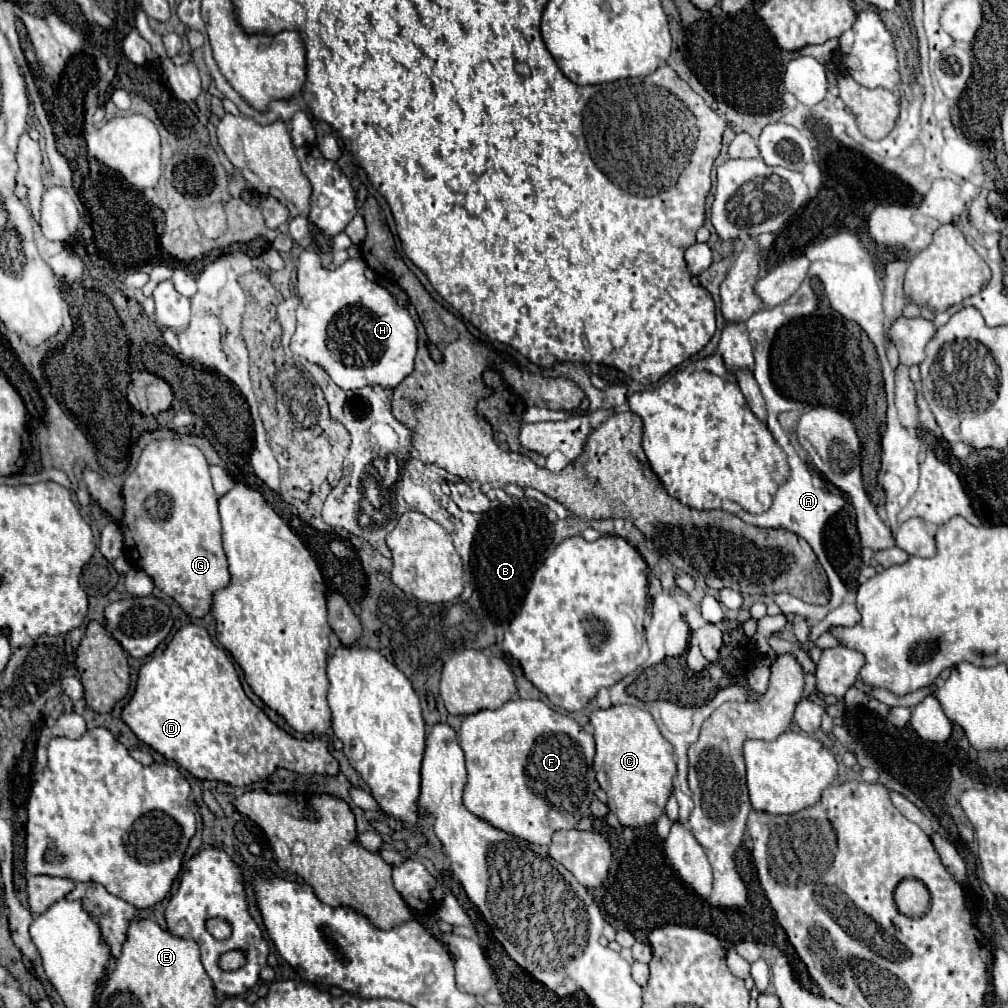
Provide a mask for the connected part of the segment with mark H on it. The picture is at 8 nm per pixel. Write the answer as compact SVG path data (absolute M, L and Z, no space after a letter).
M301 249L297 259L301 303L291 351L321 365L341 389L365 385L395 389L413 371L417 329L407 309L397 305L387 289L365 277L365 267L365 261L355 257L331 271L323 267L319 251Z

